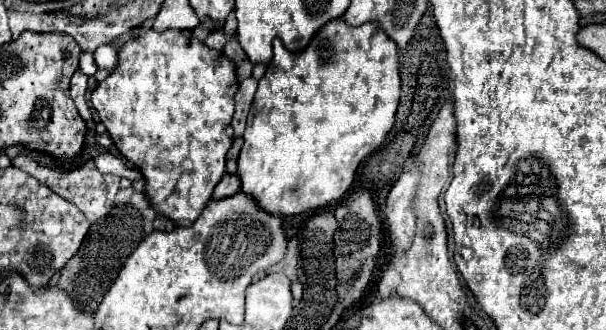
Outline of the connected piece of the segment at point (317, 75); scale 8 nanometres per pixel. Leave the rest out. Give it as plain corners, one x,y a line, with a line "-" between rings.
344,17
338,19
330,19
308,43
308,47
304,51
288,51
284,47
284,43
280,39
274,39
274,57
268,63
268,69
264,73
264,77
258,83
258,91
252,103
252,111
248,115
248,123
246,123
246,131
244,131
244,147
240,151
238,157
238,175
242,181
242,191
252,195
256,201
262,203
262,209
266,209
268,213
276,213
276,215
296,215
296,213
304,213
308,209
318,209
324,207
332,201
338,201
352,185
356,169
360,165
360,161
370,155
376,147
382,145
382,141
386,139
386,135
390,133
390,129
394,127
394,115
398,109
398,101
400,101
400,63
398,63
398,45
394,39
390,39
384,29
380,27
380,23
376,21
368,21
364,25
350,25
344,21

